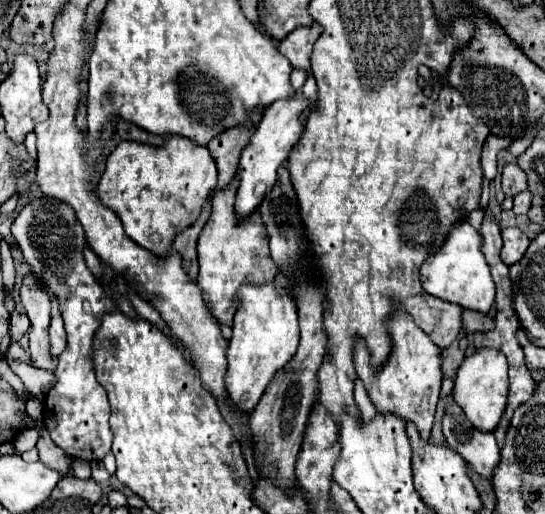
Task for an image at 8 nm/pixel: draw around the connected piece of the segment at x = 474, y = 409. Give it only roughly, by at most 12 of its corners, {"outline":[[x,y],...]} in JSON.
{"outline":[[468,356],[454,400],[480,432],[494,432],[510,392],[506,356]]}

